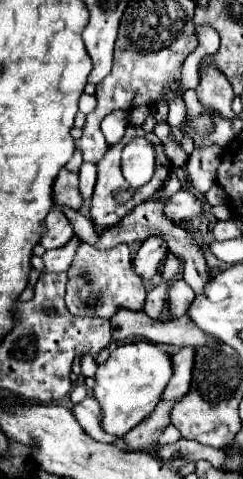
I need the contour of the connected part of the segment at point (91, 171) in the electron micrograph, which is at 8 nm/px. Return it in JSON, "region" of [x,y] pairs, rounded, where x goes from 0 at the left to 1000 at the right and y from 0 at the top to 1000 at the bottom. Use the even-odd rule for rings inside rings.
{"region":[[[342,340],[325,353],[325,399],[342,420],[358,424],[383,407],[383,390],[391,390],[391,370],[399,370],[399,353],[383,340]]]}

